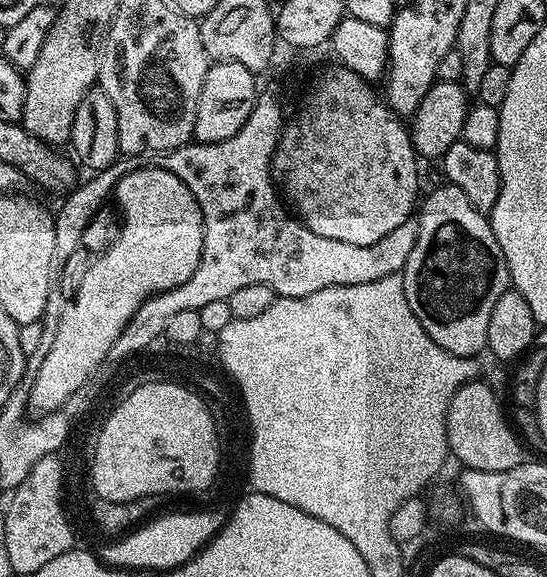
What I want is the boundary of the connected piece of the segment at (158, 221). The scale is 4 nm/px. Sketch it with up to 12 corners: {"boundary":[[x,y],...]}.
{"boundary":[[126,174],[120,229],[59,309],[28,405],[55,412],[142,302],[198,270],[202,210]]}

